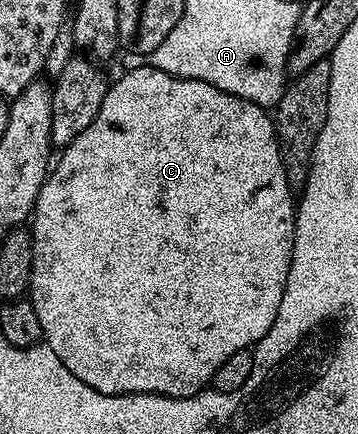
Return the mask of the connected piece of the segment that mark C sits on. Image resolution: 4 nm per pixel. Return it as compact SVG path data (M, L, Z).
M147 64L124 70L117 82L113 81L108 87L106 96L102 100L102 108L98 108L98 116L94 116L94 124L86 128L72 141L69 146L63 147L51 167L48 178L42 184L36 207L32 210L30 229L32 231L32 275L28 281L27 297L30 299L34 312L38 312L38 324L42 324L43 341L52 349L54 356L82 380L90 388L103 394L165 394L171 398L185 398L200 393L211 383L214 372L222 368L225 360L230 360L234 352L255 347L270 332L274 324L274 316L278 316L278 304L282 304L282 292L286 288L286 276L290 272L290 260L294 248L294 228L296 227L296 202L294 188L288 182L284 171L284 161L278 148L276 139L276 124L273 115L265 107L250 104L250 100L242 100L230 92L222 92L222 88L214 88L214 84L206 84L202 80L193 78L175 78L173 74L162 72L158 68Z

